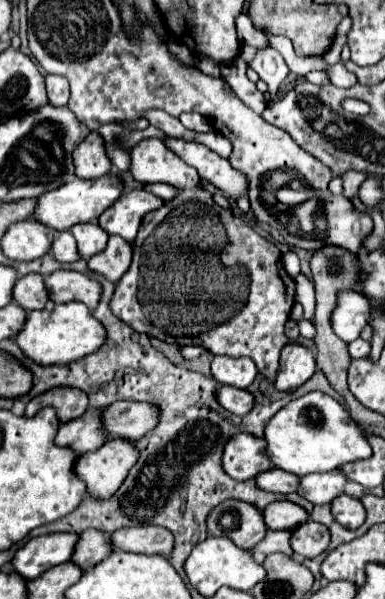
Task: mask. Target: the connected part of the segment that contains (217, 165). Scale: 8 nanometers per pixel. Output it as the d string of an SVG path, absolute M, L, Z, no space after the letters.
M167 136L163 142L179 158L183 158L187 164L197 168L197 172L203 180L211 182L221 192L225 192L233 198L247 192L245 176L241 172L235 172L235 168L231 168L229 160L211 152L207 146L203 146L195 140L183 140L183 138L171 138L171 136Z

